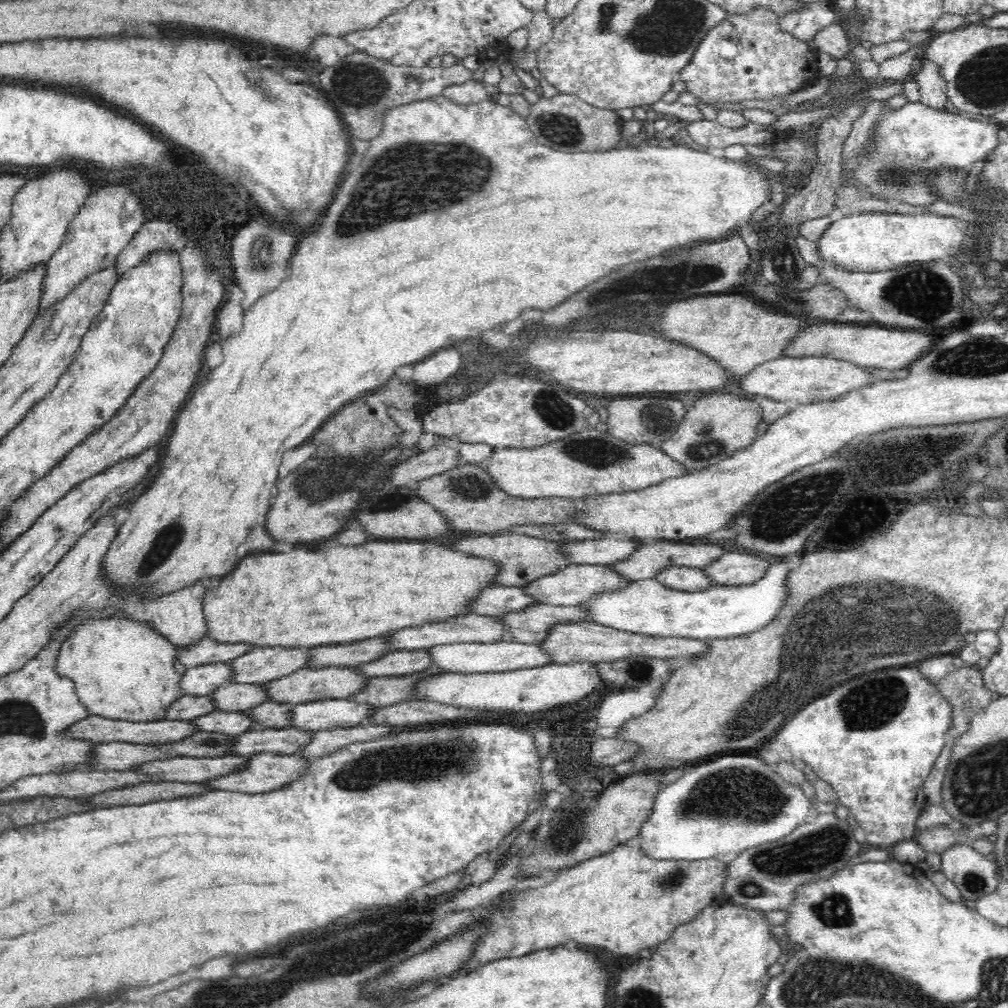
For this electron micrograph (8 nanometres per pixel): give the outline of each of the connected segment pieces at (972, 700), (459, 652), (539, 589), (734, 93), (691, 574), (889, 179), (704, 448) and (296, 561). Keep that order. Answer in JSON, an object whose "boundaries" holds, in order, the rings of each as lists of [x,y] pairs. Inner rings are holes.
{"boundaries":[[[[965,665],[954,669],[936,685],[940,695],[952,705],[949,736],[962,736],[970,726],[970,718],[992,702],[992,691],[986,688],[981,672],[977,666]]],[[[465,642],[458,644],[437,644],[427,648],[427,653],[431,658],[430,668],[435,666],[448,673],[487,673],[506,672],[518,670],[519,668],[536,668],[551,662],[551,658],[538,644],[528,644],[523,642],[500,642],[480,643]]],[[[571,564],[562,567],[561,571],[553,572],[552,575],[541,576],[536,582],[525,584],[521,589],[537,602],[556,606],[574,606],[580,603],[589,602],[594,595],[606,594],[610,591],[620,591],[621,588],[628,587],[634,580],[622,576],[614,569],[606,565]]],[[[766,7],[753,8],[752,11],[746,13],[745,15],[732,13],[726,15],[726,18],[721,23],[718,23],[716,27],[712,28],[712,30],[705,36],[705,38],[702,39],[702,42],[700,46],[698,46],[697,51],[694,52],[692,60],[689,62],[688,66],[682,70],[680,80],[682,80],[682,82],[684,82],[686,85],[686,90],[690,92],[690,94],[693,94],[701,102],[711,105],[716,104],[716,102],[732,103],[752,99],[772,100],[772,98],[778,98],[778,96],[784,97],[795,91],[798,91],[799,89],[817,84],[818,79],[820,78],[820,68],[818,68],[819,51],[814,46],[812,46],[810,42],[805,44],[805,42],[800,41],[800,39],[796,39],[794,35],[784,31],[784,29],[780,27],[780,20],[781,17],[778,17],[778,15],[774,14],[774,12],[766,11]],[[722,40],[732,40],[732,42],[735,42],[738,45],[739,51],[736,56],[734,56],[734,58],[722,58],[722,56],[720,56],[719,49],[720,42],[722,42]]],[[[668,567],[660,571],[655,579],[664,586],[679,591],[702,591],[714,586],[703,569],[694,567]]],[[[926,60],[922,64],[922,68],[918,70],[914,79],[918,82],[920,99],[918,102],[909,102],[902,106],[900,110],[883,110],[880,112],[880,130],[878,130],[878,138],[880,142],[876,142],[878,152],[872,154],[870,160],[862,160],[856,178],[870,188],[870,192],[876,196],[874,200],[898,200],[898,202],[908,202],[912,206],[926,206],[932,204],[934,198],[934,190],[929,188],[927,184],[927,174],[930,171],[937,171],[944,167],[948,169],[969,169],[974,162],[984,160],[986,155],[998,146],[999,125],[990,122],[982,122],[972,118],[964,118],[962,115],[949,113],[946,108],[947,100],[947,84],[942,78],[939,68],[935,64],[927,63]]],[[[710,393],[698,399],[683,416],[682,423],[668,440],[658,446],[675,463],[682,464],[688,472],[701,471],[715,466],[750,446],[758,435],[758,425],[763,422],[763,411],[757,399],[748,400],[739,395]]],[[[370,540],[358,546],[343,546],[343,544],[328,544],[326,550],[306,550],[306,548],[292,548],[290,552],[262,552],[254,556],[246,556],[238,562],[238,568],[226,576],[226,580],[220,580],[218,588],[210,588],[205,592],[206,600],[202,600],[202,610],[206,616],[208,636],[216,641],[224,643],[248,643],[256,647],[313,647],[329,644],[344,644],[365,638],[384,637],[394,630],[402,630],[408,627],[420,627],[424,623],[442,623],[446,619],[457,618],[460,615],[473,613],[472,606],[477,602],[477,596],[486,587],[498,585],[497,576],[500,575],[501,565],[497,561],[488,560],[480,556],[472,556],[456,549],[448,549],[433,540]]]]}

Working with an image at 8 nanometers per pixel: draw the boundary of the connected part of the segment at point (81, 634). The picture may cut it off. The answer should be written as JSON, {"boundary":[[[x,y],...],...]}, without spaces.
{"boundary":[[[96,610],[80,614],[60,628],[61,632],[69,632],[69,637],[58,653],[57,673],[74,681],[76,695],[92,715],[139,723],[164,720],[166,710],[184,695],[180,680],[187,668],[176,656],[176,646],[142,621],[128,617],[86,619],[88,613],[94,612]]]}

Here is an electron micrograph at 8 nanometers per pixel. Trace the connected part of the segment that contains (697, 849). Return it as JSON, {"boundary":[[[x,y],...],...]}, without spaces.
{"boundary":[[[744,754],[718,756],[709,763],[686,768],[672,784],[664,786],[651,805],[650,816],[640,826],[639,850],[652,859],[697,861],[718,854],[742,852],[758,845],[780,840],[794,832],[800,824],[809,822],[817,811],[802,788],[786,784],[776,767],[762,758]]]}

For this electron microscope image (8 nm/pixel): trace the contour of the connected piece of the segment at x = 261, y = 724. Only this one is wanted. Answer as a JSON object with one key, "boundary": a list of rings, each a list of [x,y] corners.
{"boundary":[[[264,701],[258,706],[253,706],[245,713],[253,720],[252,731],[264,729],[277,729],[291,726],[291,716],[293,704],[278,703],[274,701]]]}

